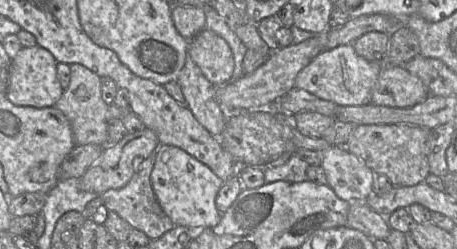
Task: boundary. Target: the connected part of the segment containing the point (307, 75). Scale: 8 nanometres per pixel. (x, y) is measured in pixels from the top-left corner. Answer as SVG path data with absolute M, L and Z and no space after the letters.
M353 44L325 49L306 65L295 79L295 87L337 105L360 106L371 103L374 86L385 64L368 61L356 53Z

